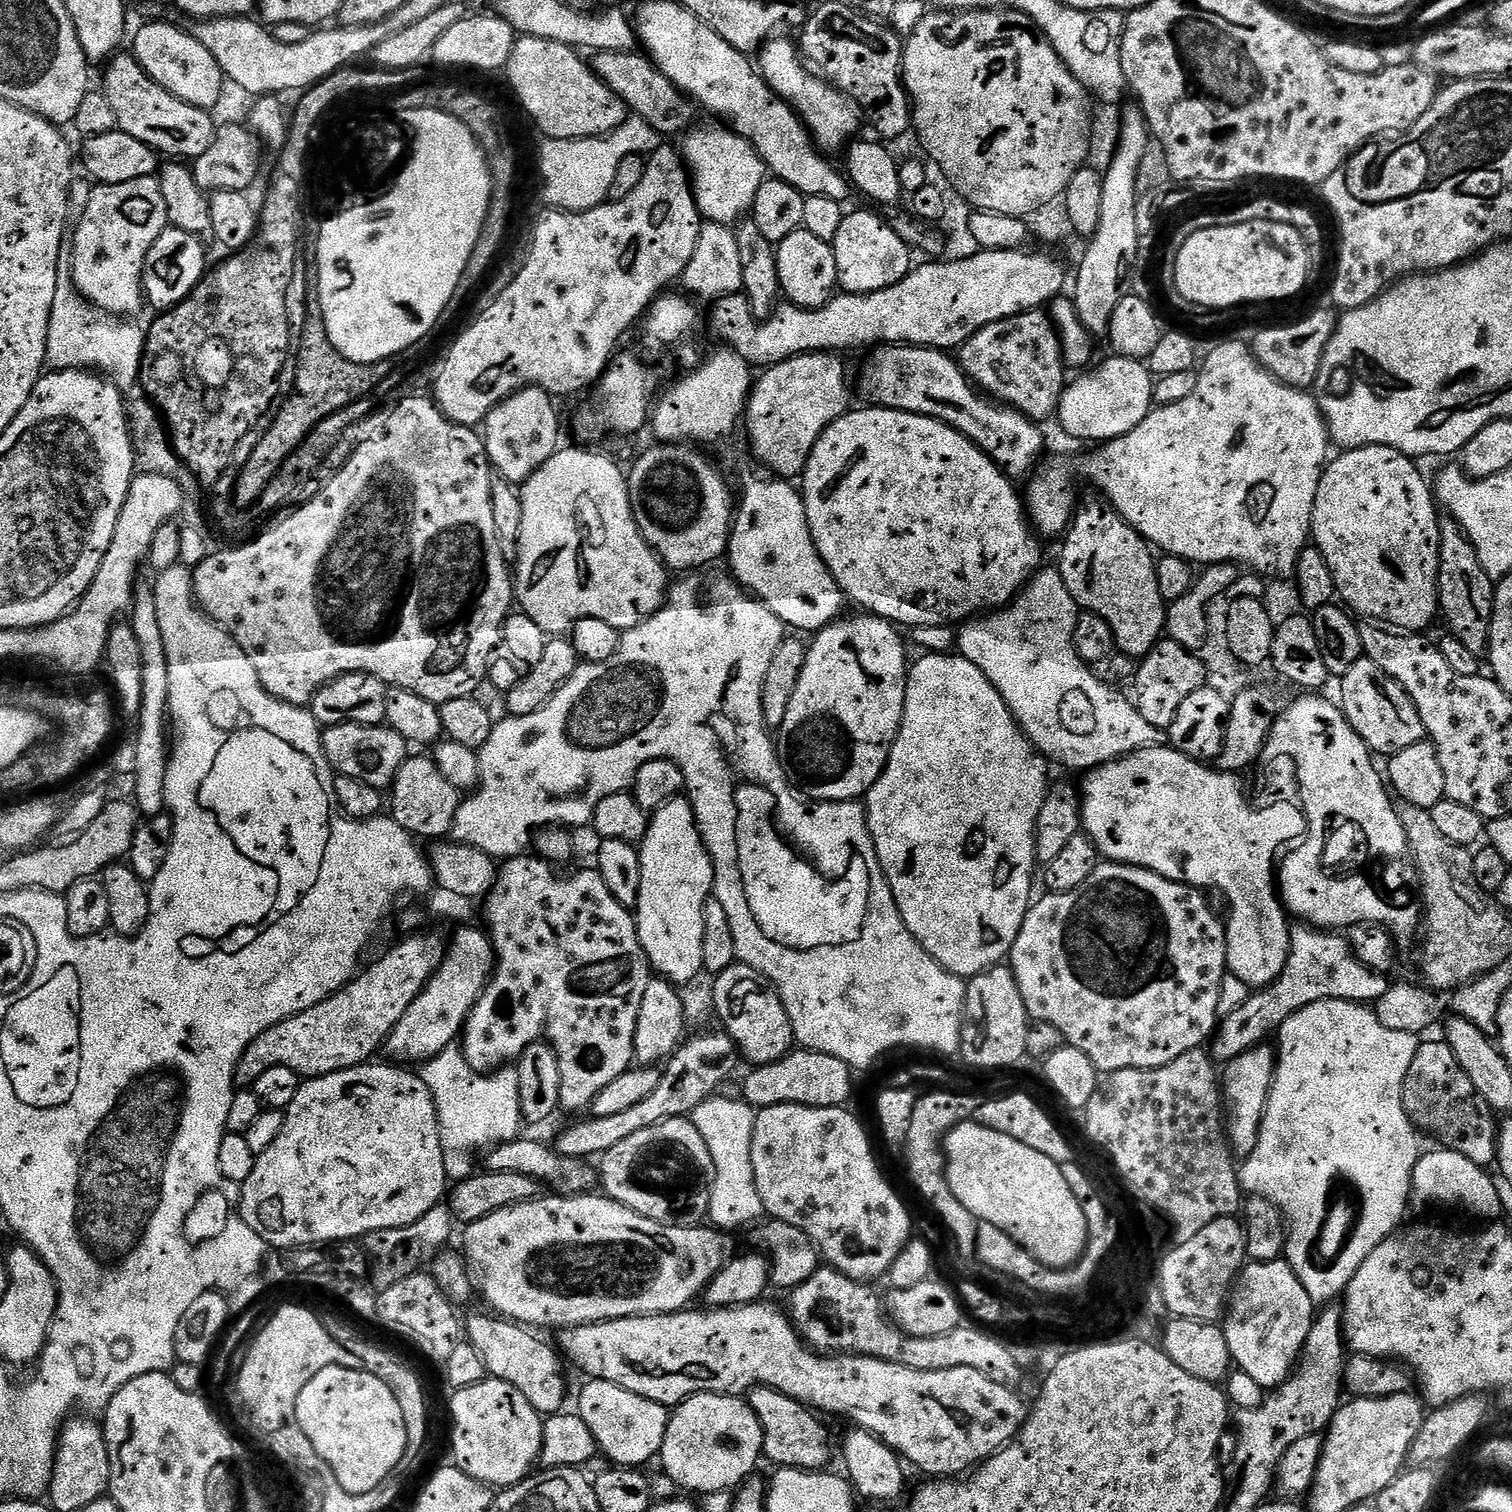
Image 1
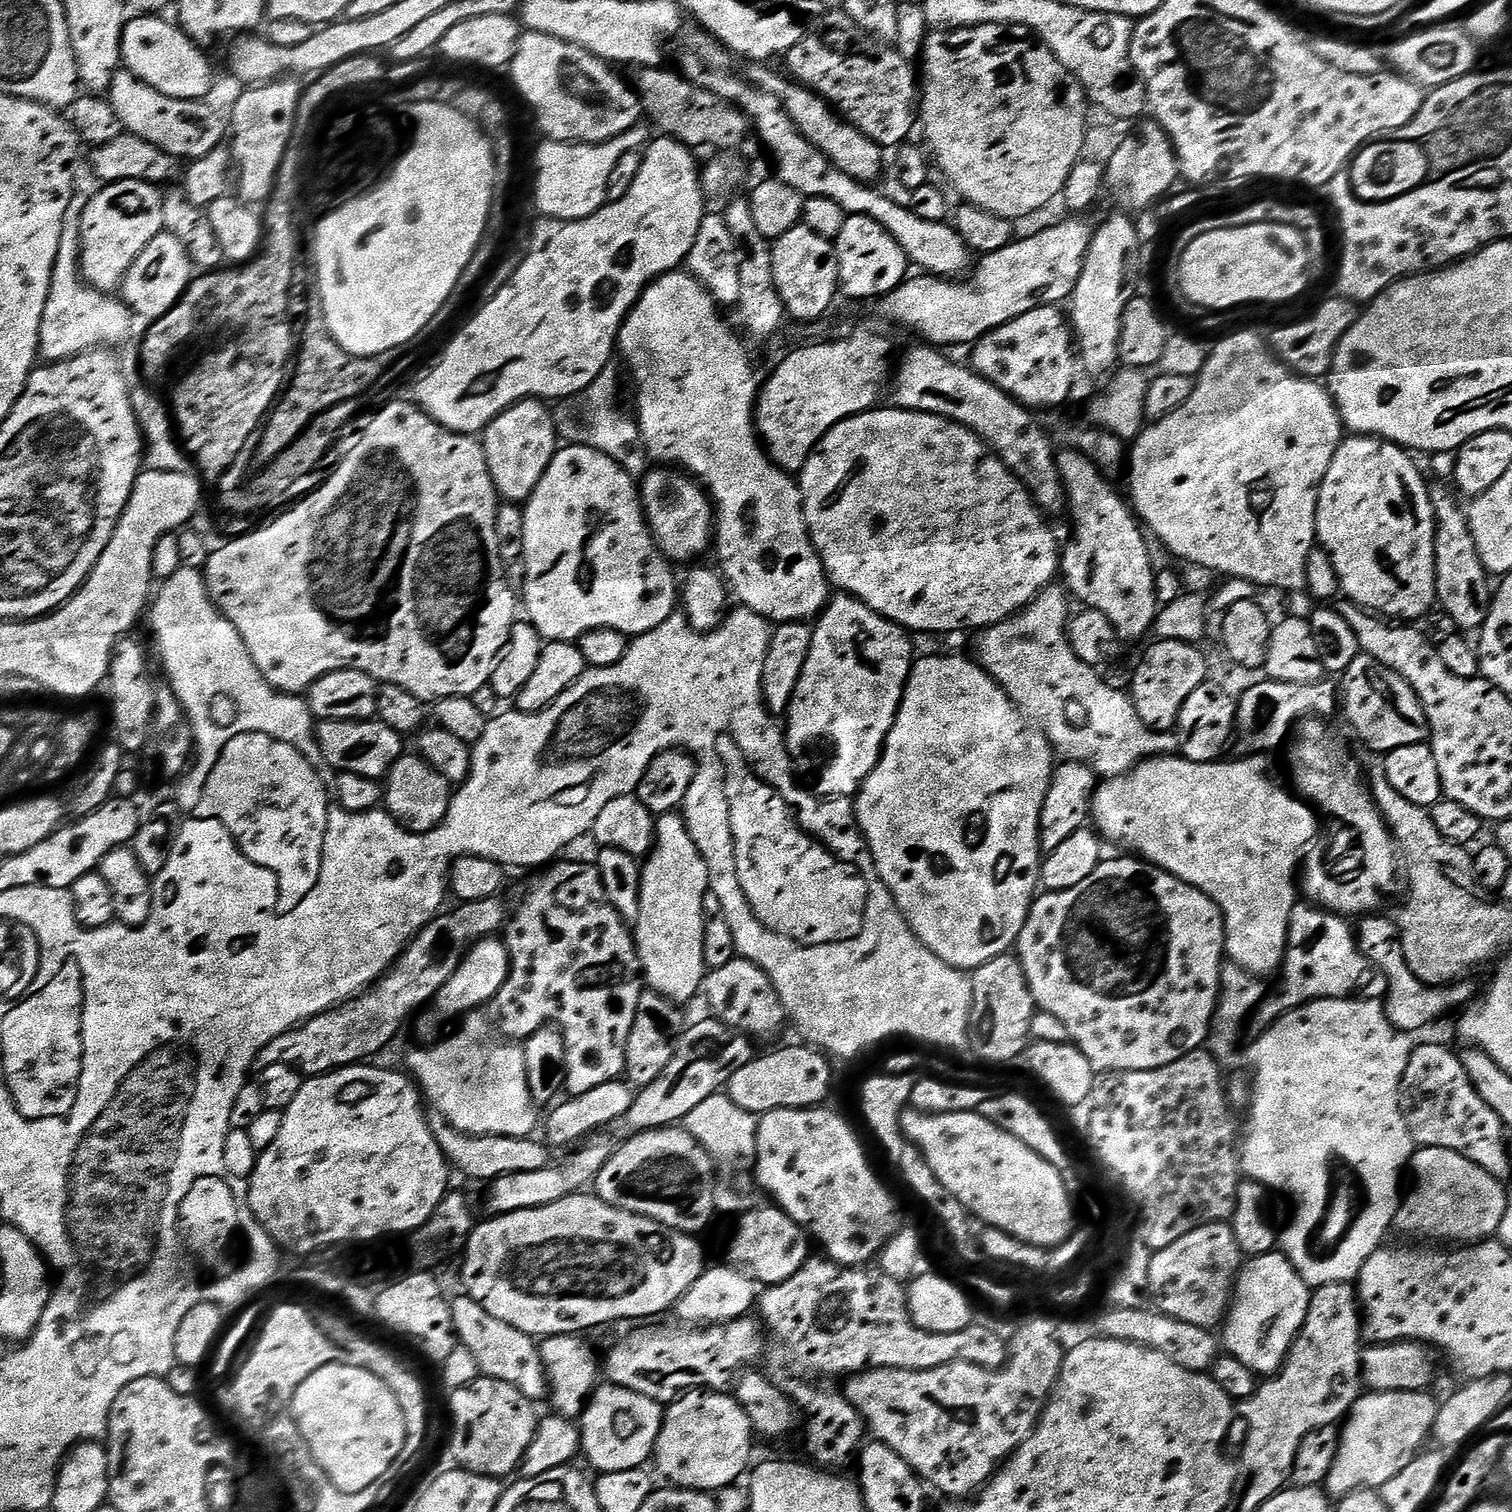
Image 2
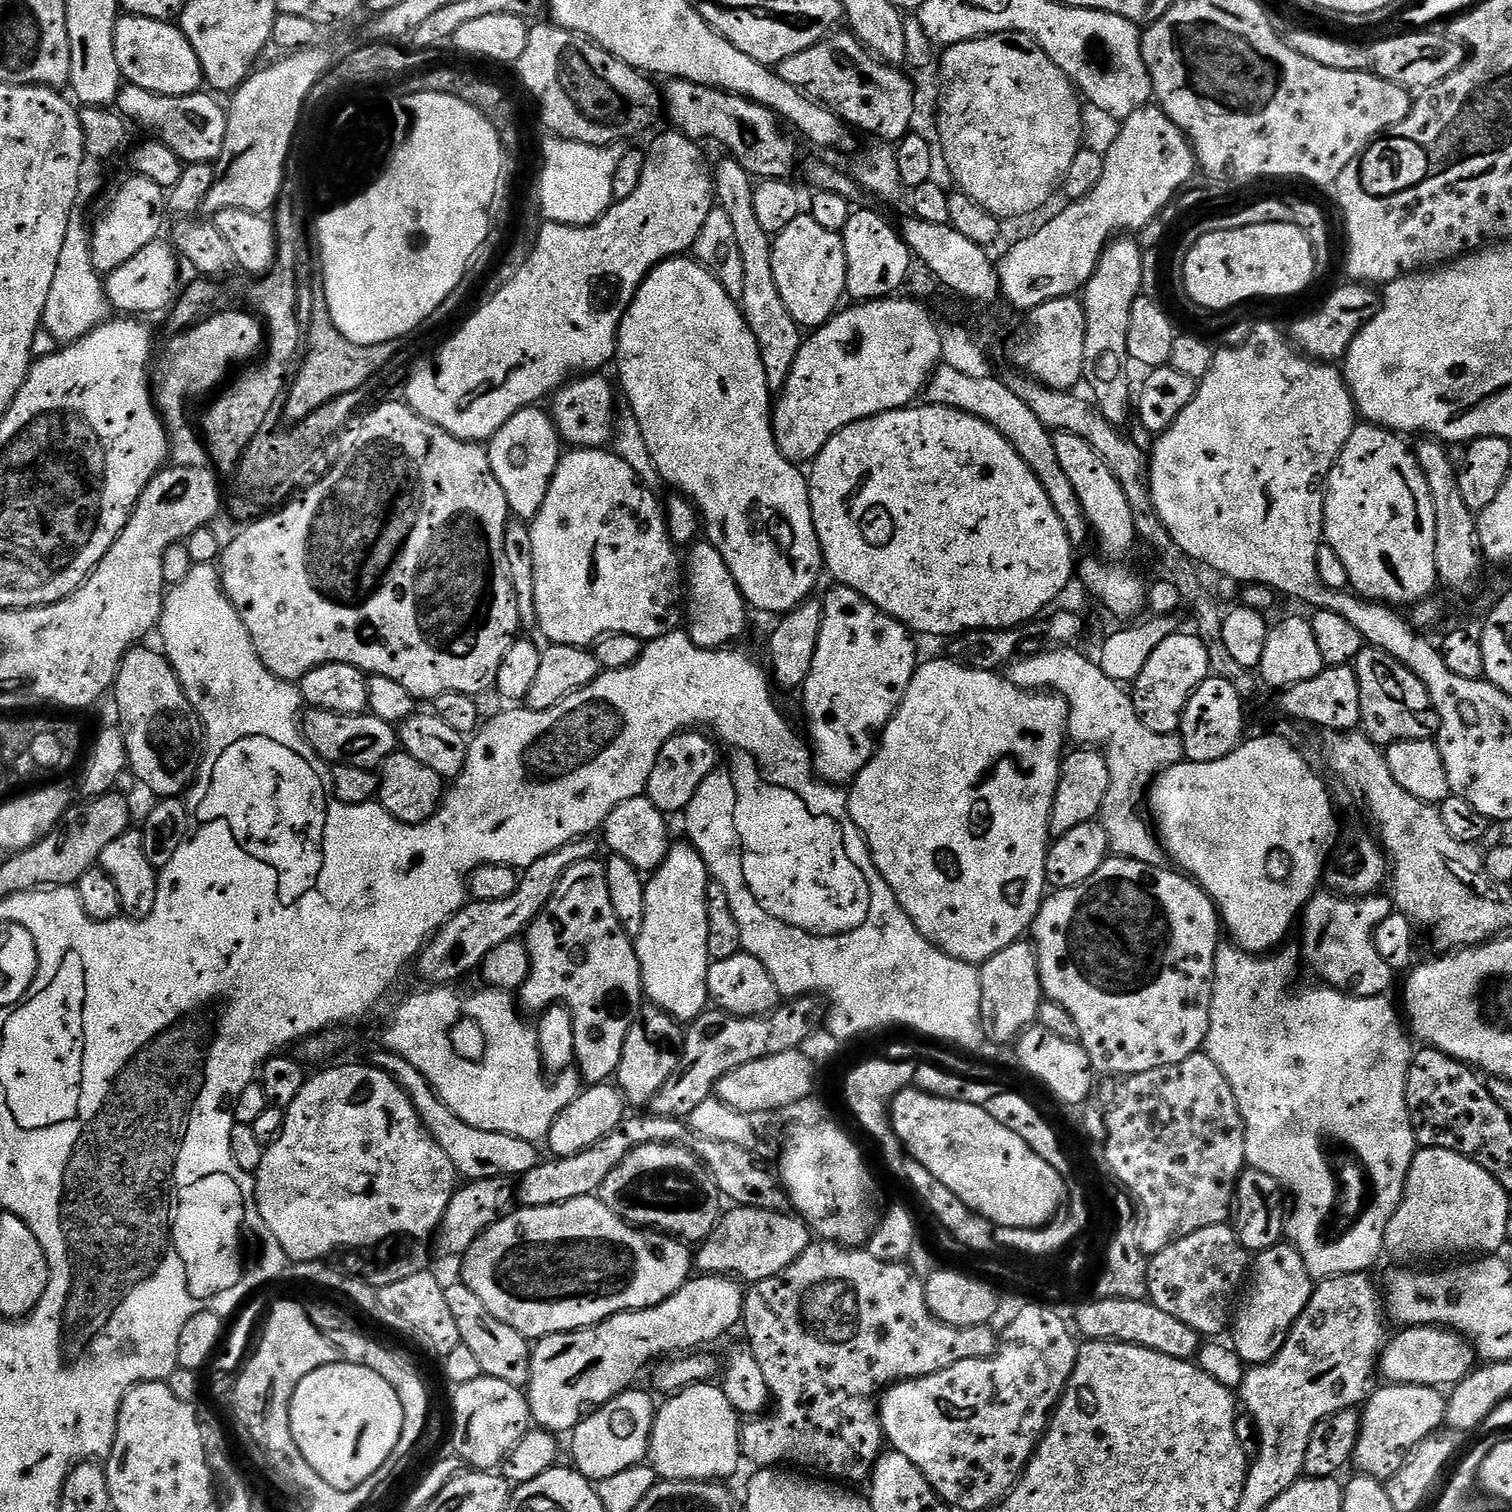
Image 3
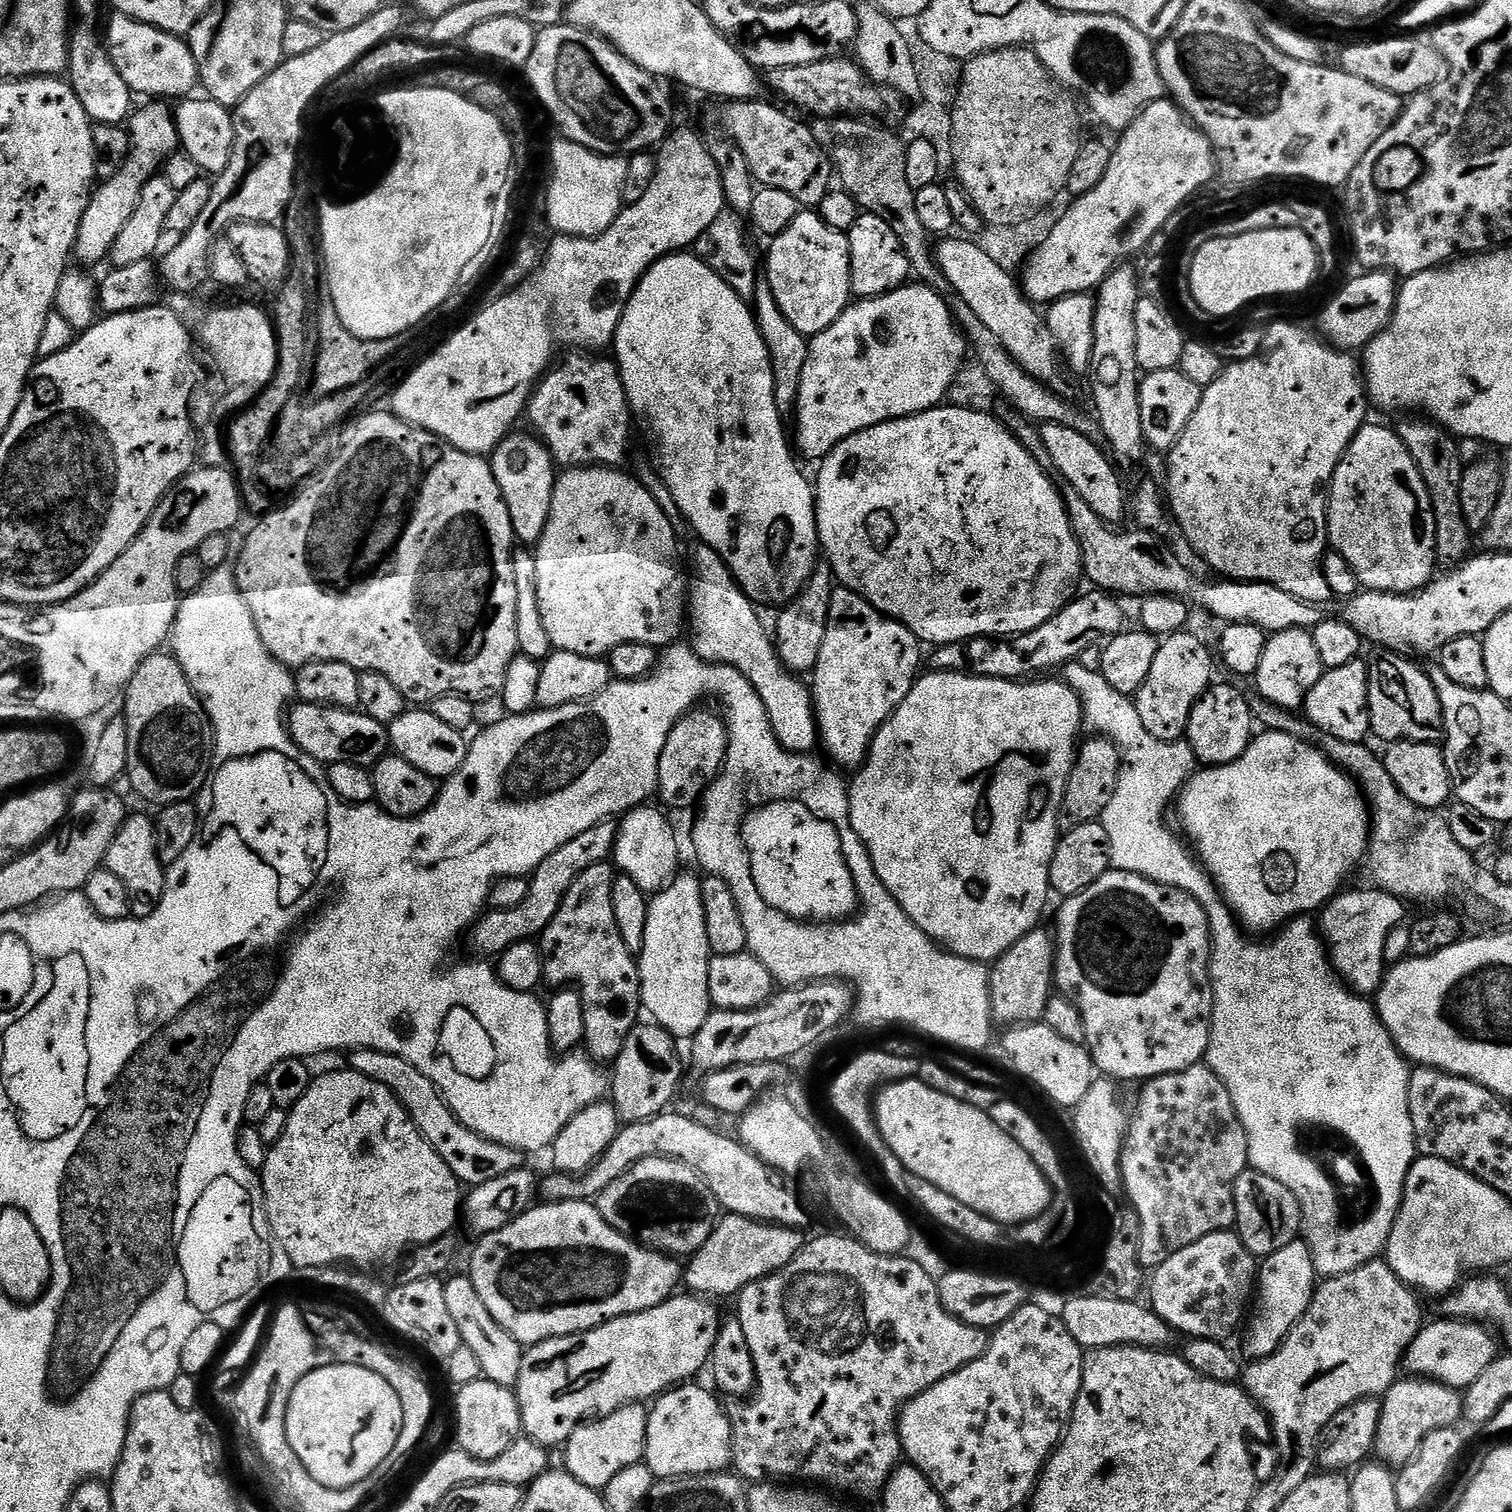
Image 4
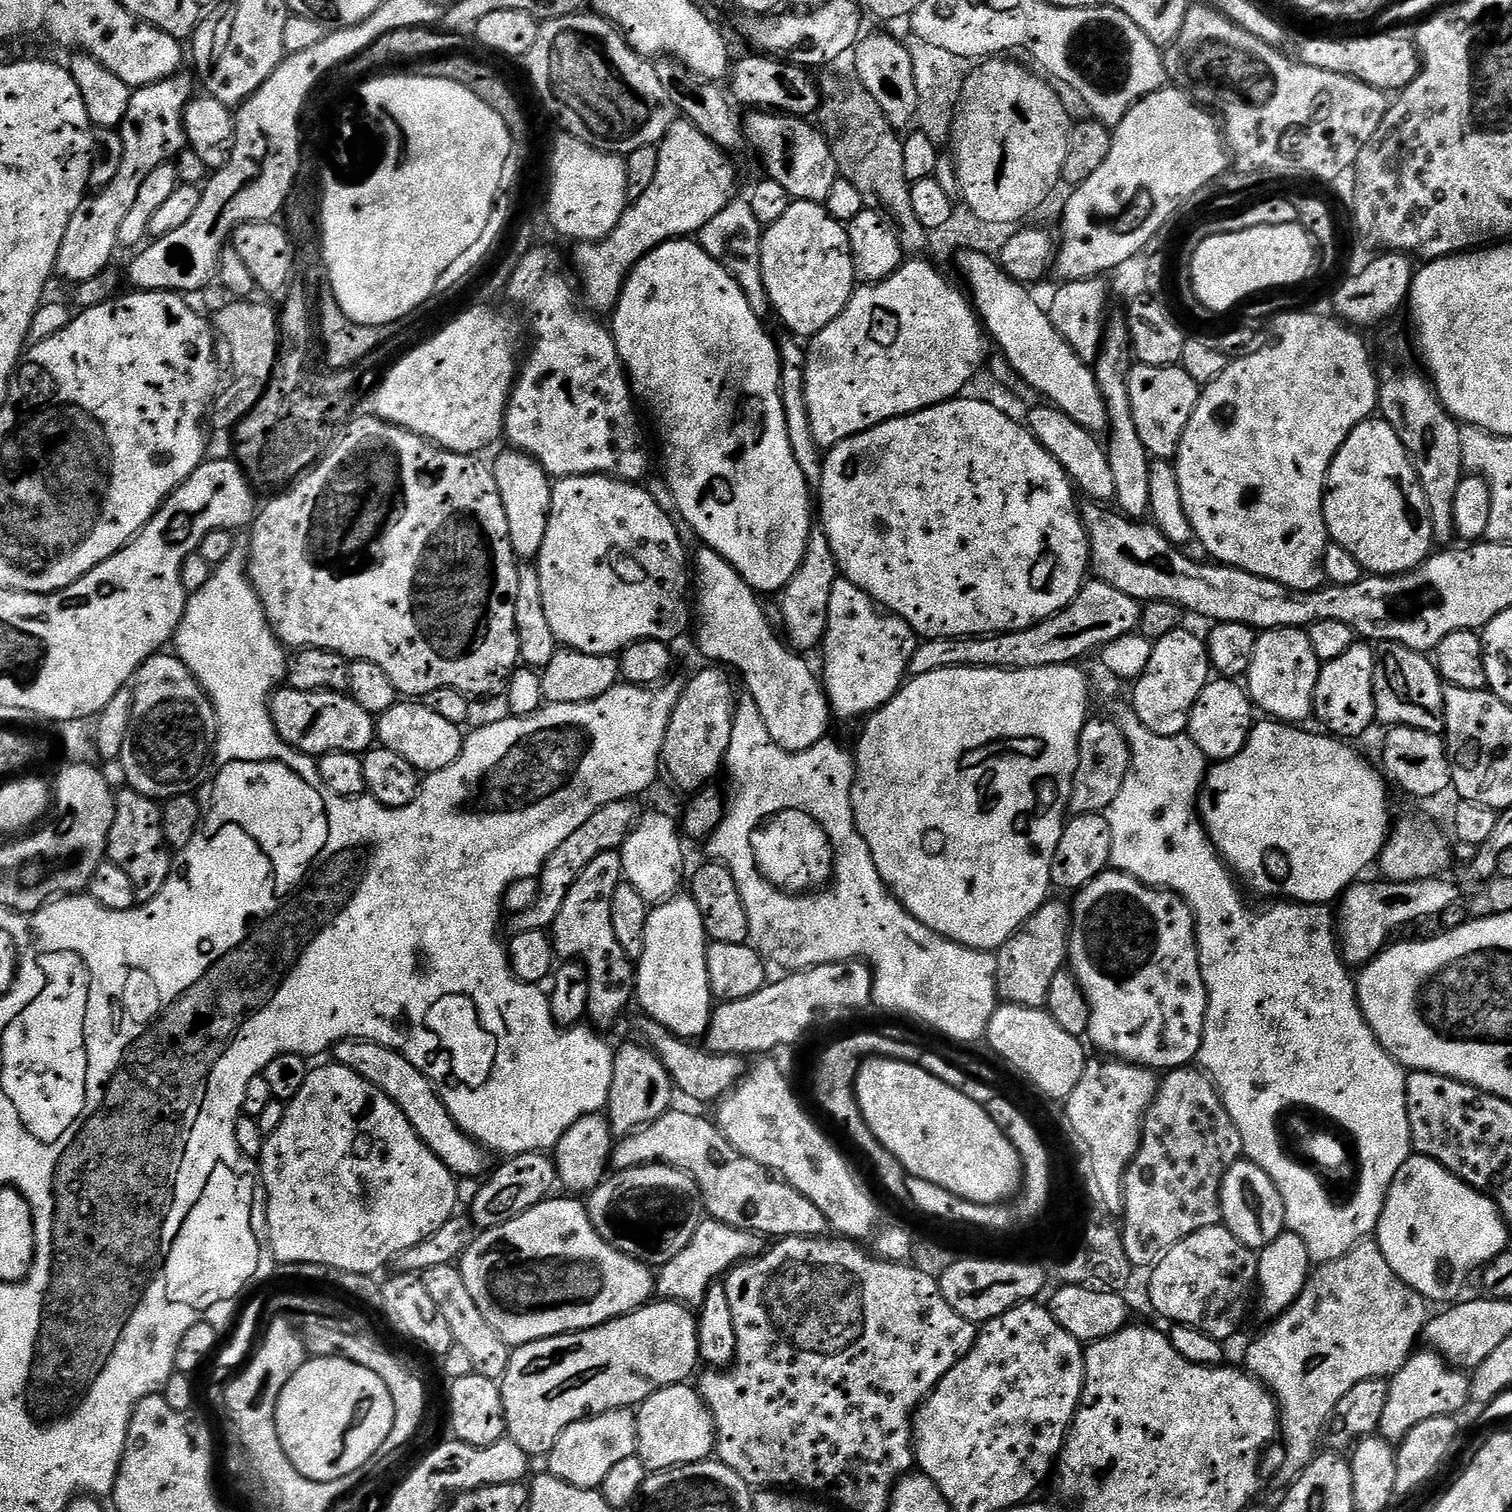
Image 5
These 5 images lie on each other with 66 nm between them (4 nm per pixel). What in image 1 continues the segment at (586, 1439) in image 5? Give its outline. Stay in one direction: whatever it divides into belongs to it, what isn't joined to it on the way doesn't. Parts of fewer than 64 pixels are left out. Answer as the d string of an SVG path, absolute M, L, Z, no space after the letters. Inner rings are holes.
M589 1379L588 1385L580 1392L580 1408L578 1414L596 1439L596 1447L601 1453L612 1459L611 1463L625 1468L644 1466L647 1460L655 1461L660 1454L660 1447L666 1438L668 1429L669 1409L663 1404L654 1402L650 1398L642 1398L642 1394L634 1394L630 1390L622 1390L622 1386L614 1386L614 1382Z

